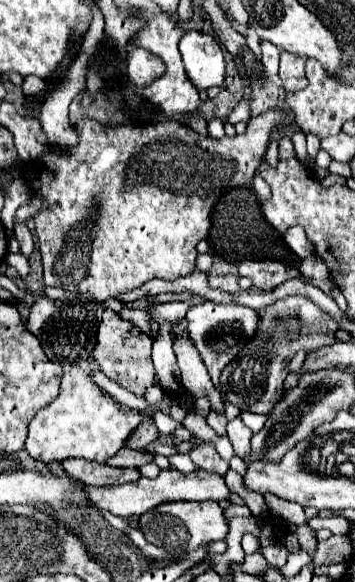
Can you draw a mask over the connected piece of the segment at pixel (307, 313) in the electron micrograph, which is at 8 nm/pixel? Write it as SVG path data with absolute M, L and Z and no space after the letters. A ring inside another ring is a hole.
M285 297L275 301L273 305L265 307L261 311L261 323L257 329L257 335L239 351L237 359L233 359L233 363L229 363L223 371L221 371L221 391L225 393L225 401L239 407L239 411L251 411L251 413L259 413L259 415L269 415L273 411L273 405L277 403L277 399L281 399L283 395L283 381L289 373L289 361L293 359L293 355L297 351L315 351L323 345L331 345L335 343L335 331L337 331L337 323L323 313L311 299L307 297Z

